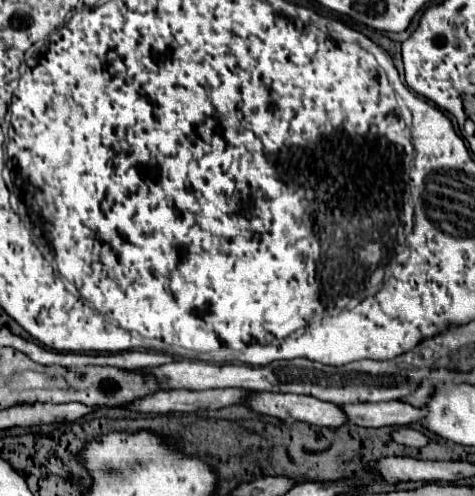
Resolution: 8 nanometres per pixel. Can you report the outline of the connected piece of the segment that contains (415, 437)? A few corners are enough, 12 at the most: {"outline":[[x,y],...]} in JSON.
{"outline":[[411,427],[395,431],[393,439],[407,447],[425,447],[431,441]]}

